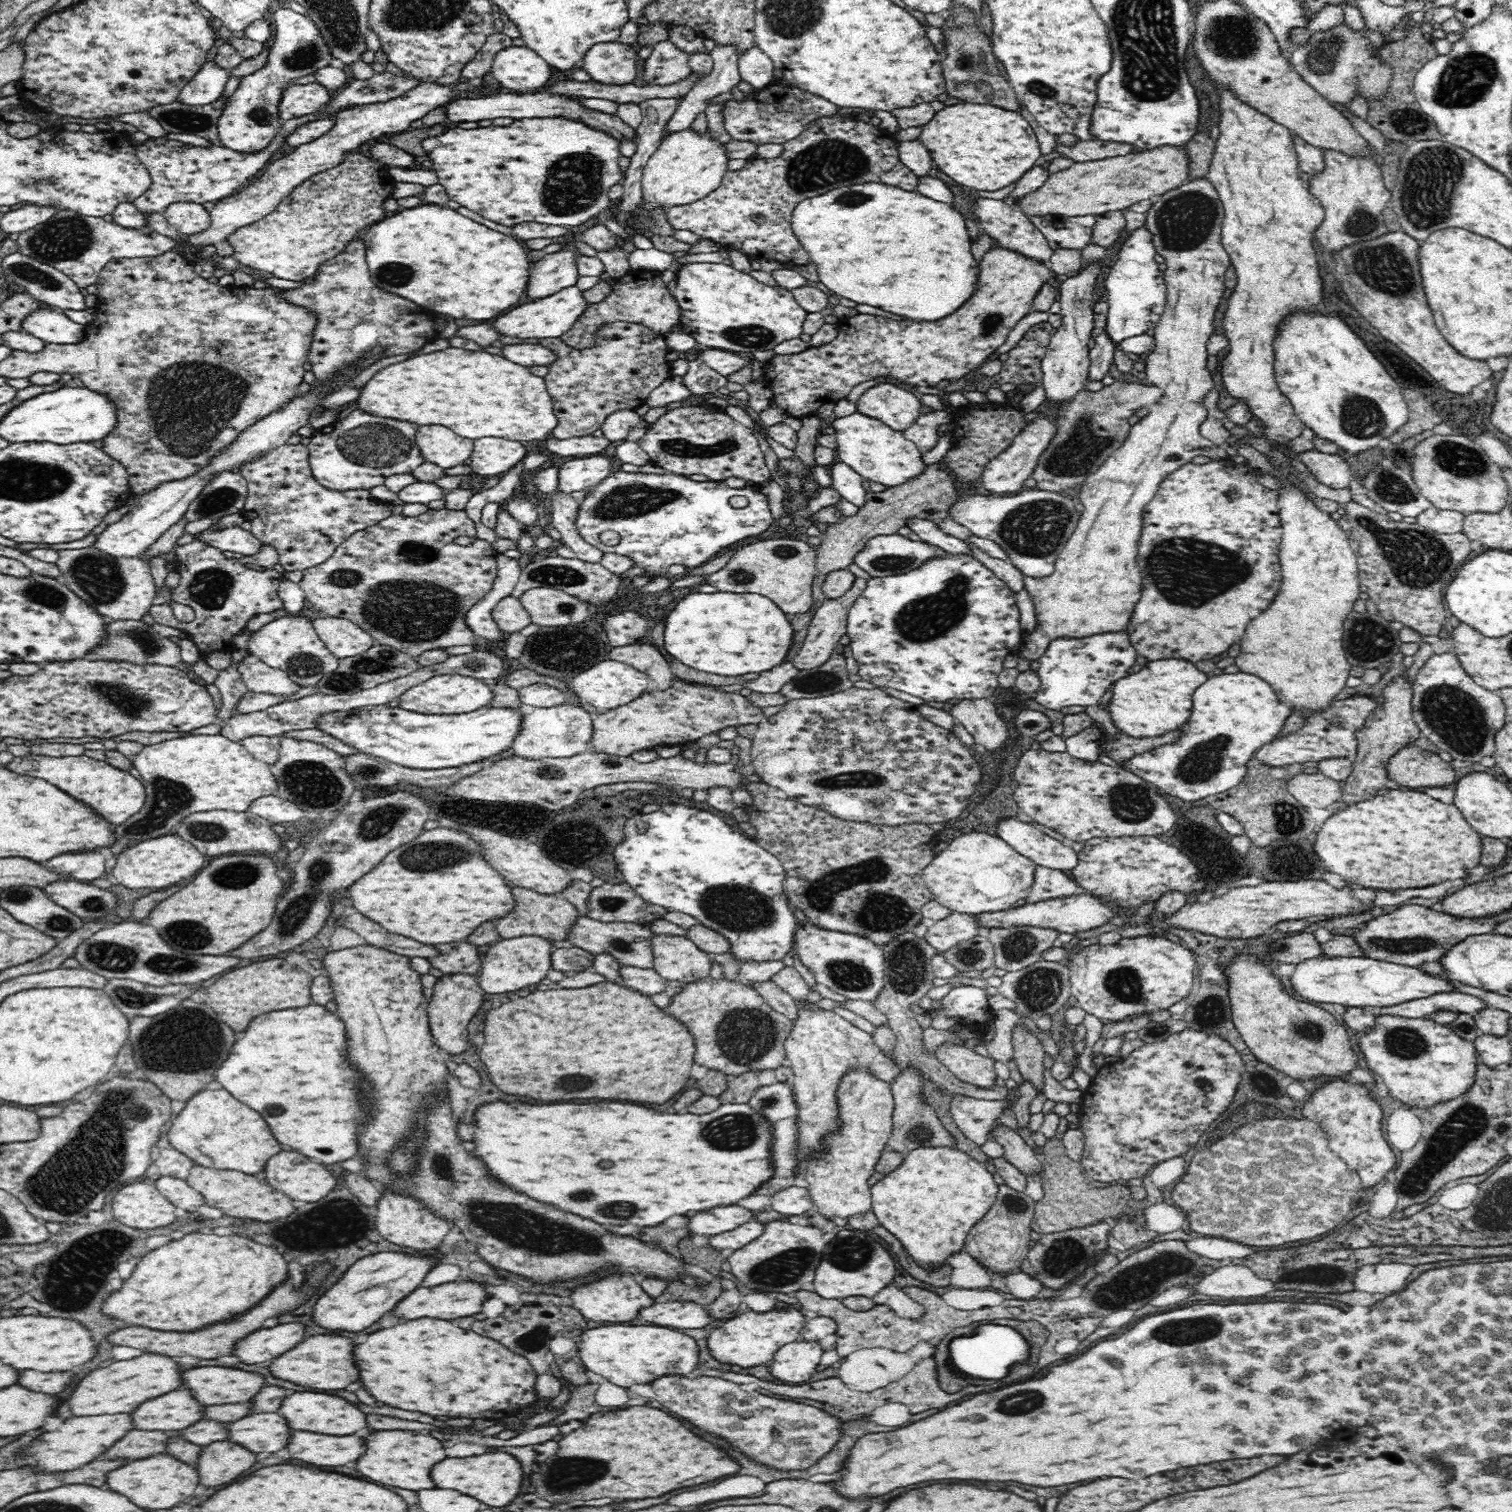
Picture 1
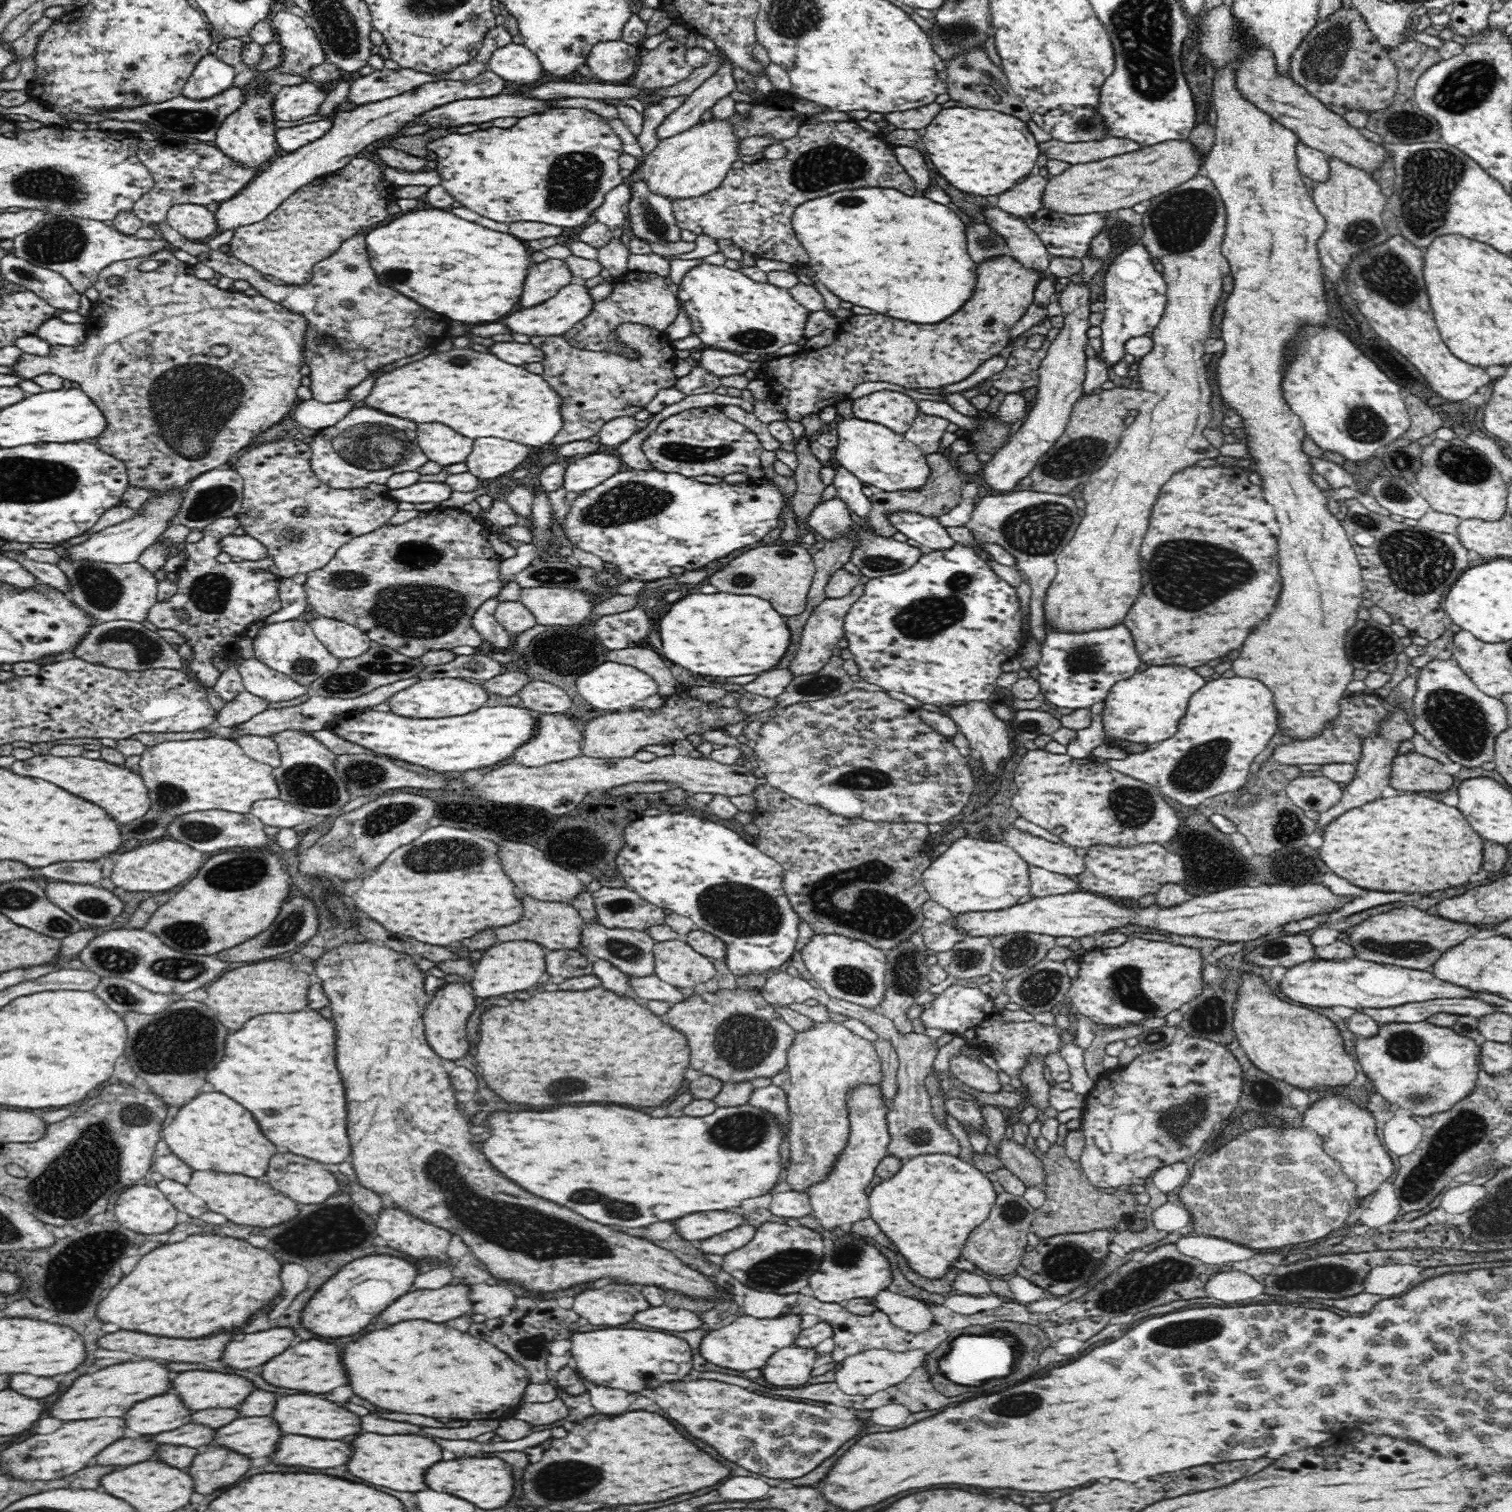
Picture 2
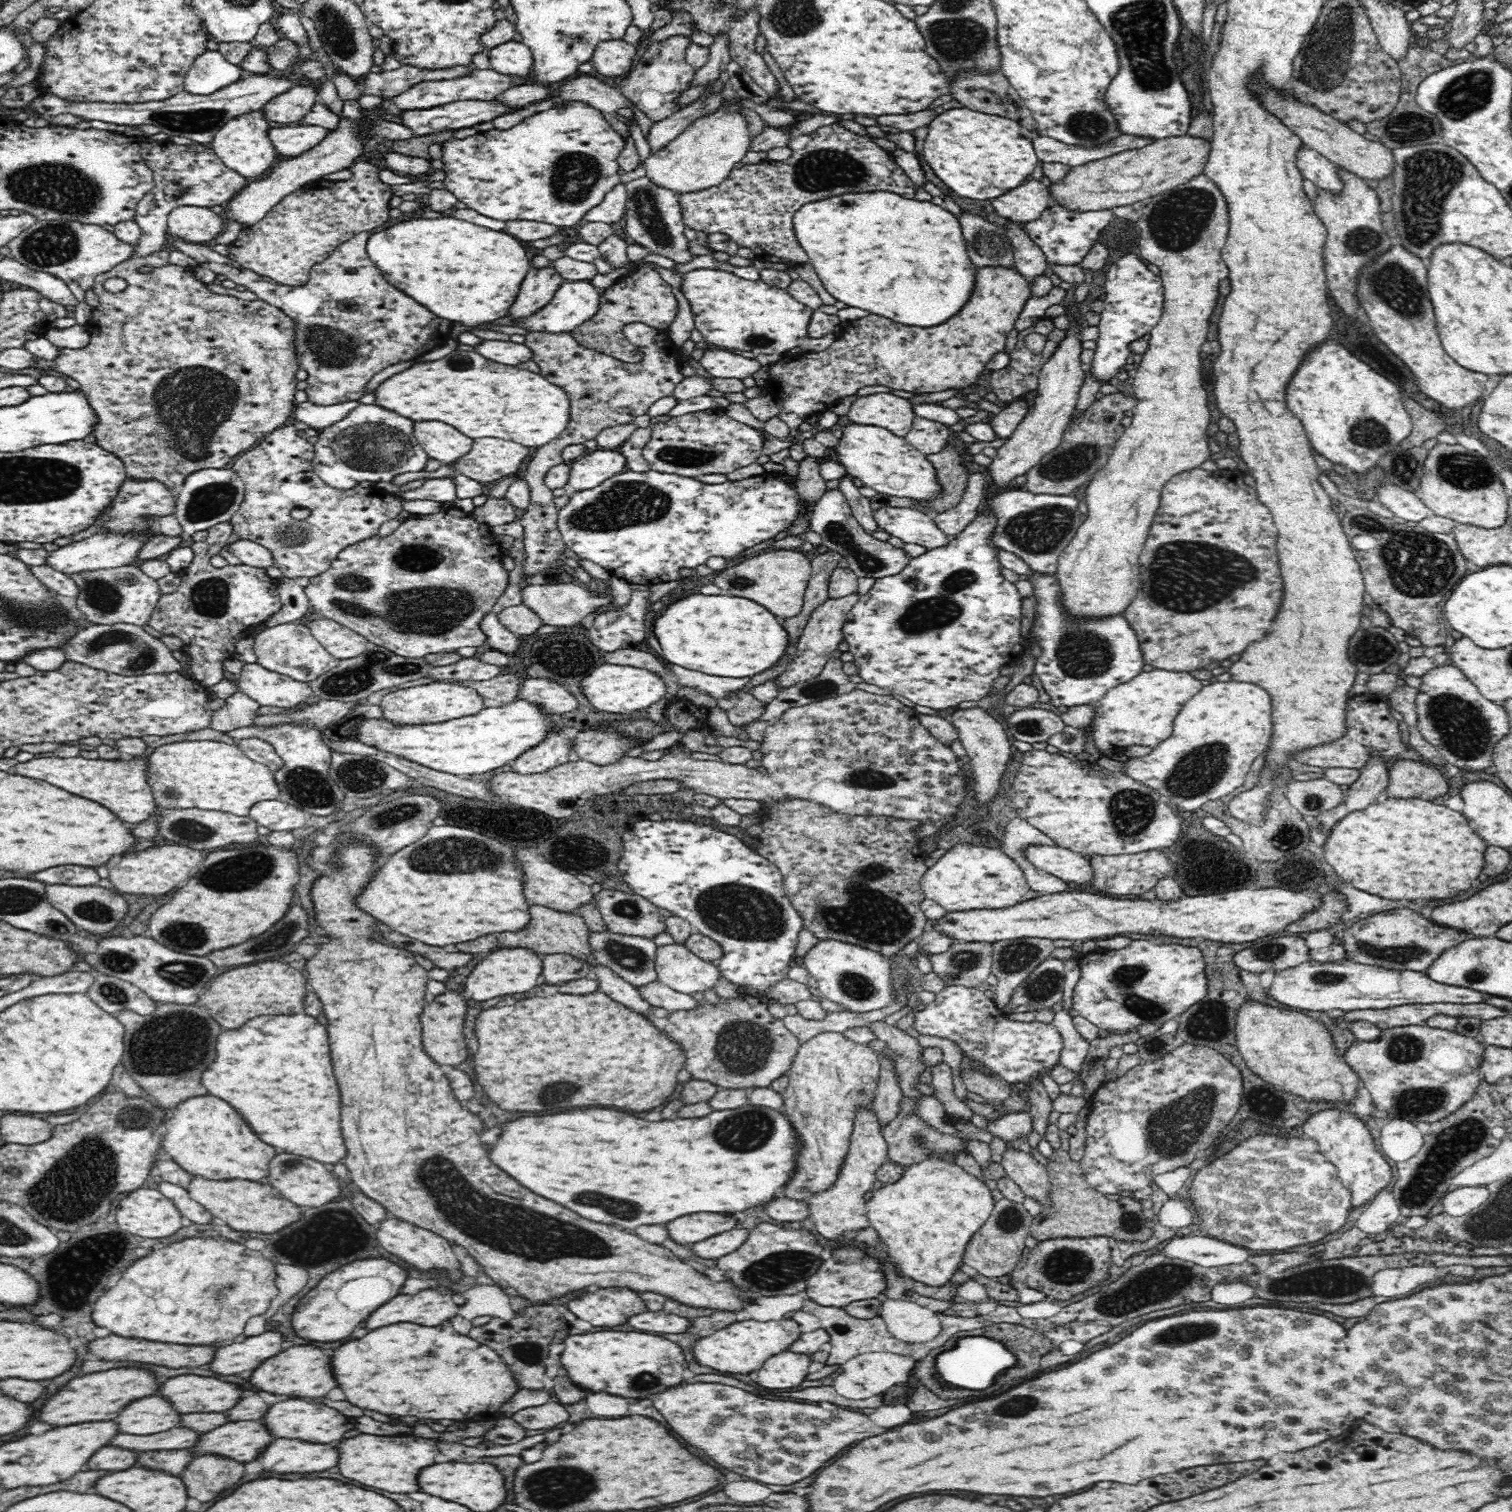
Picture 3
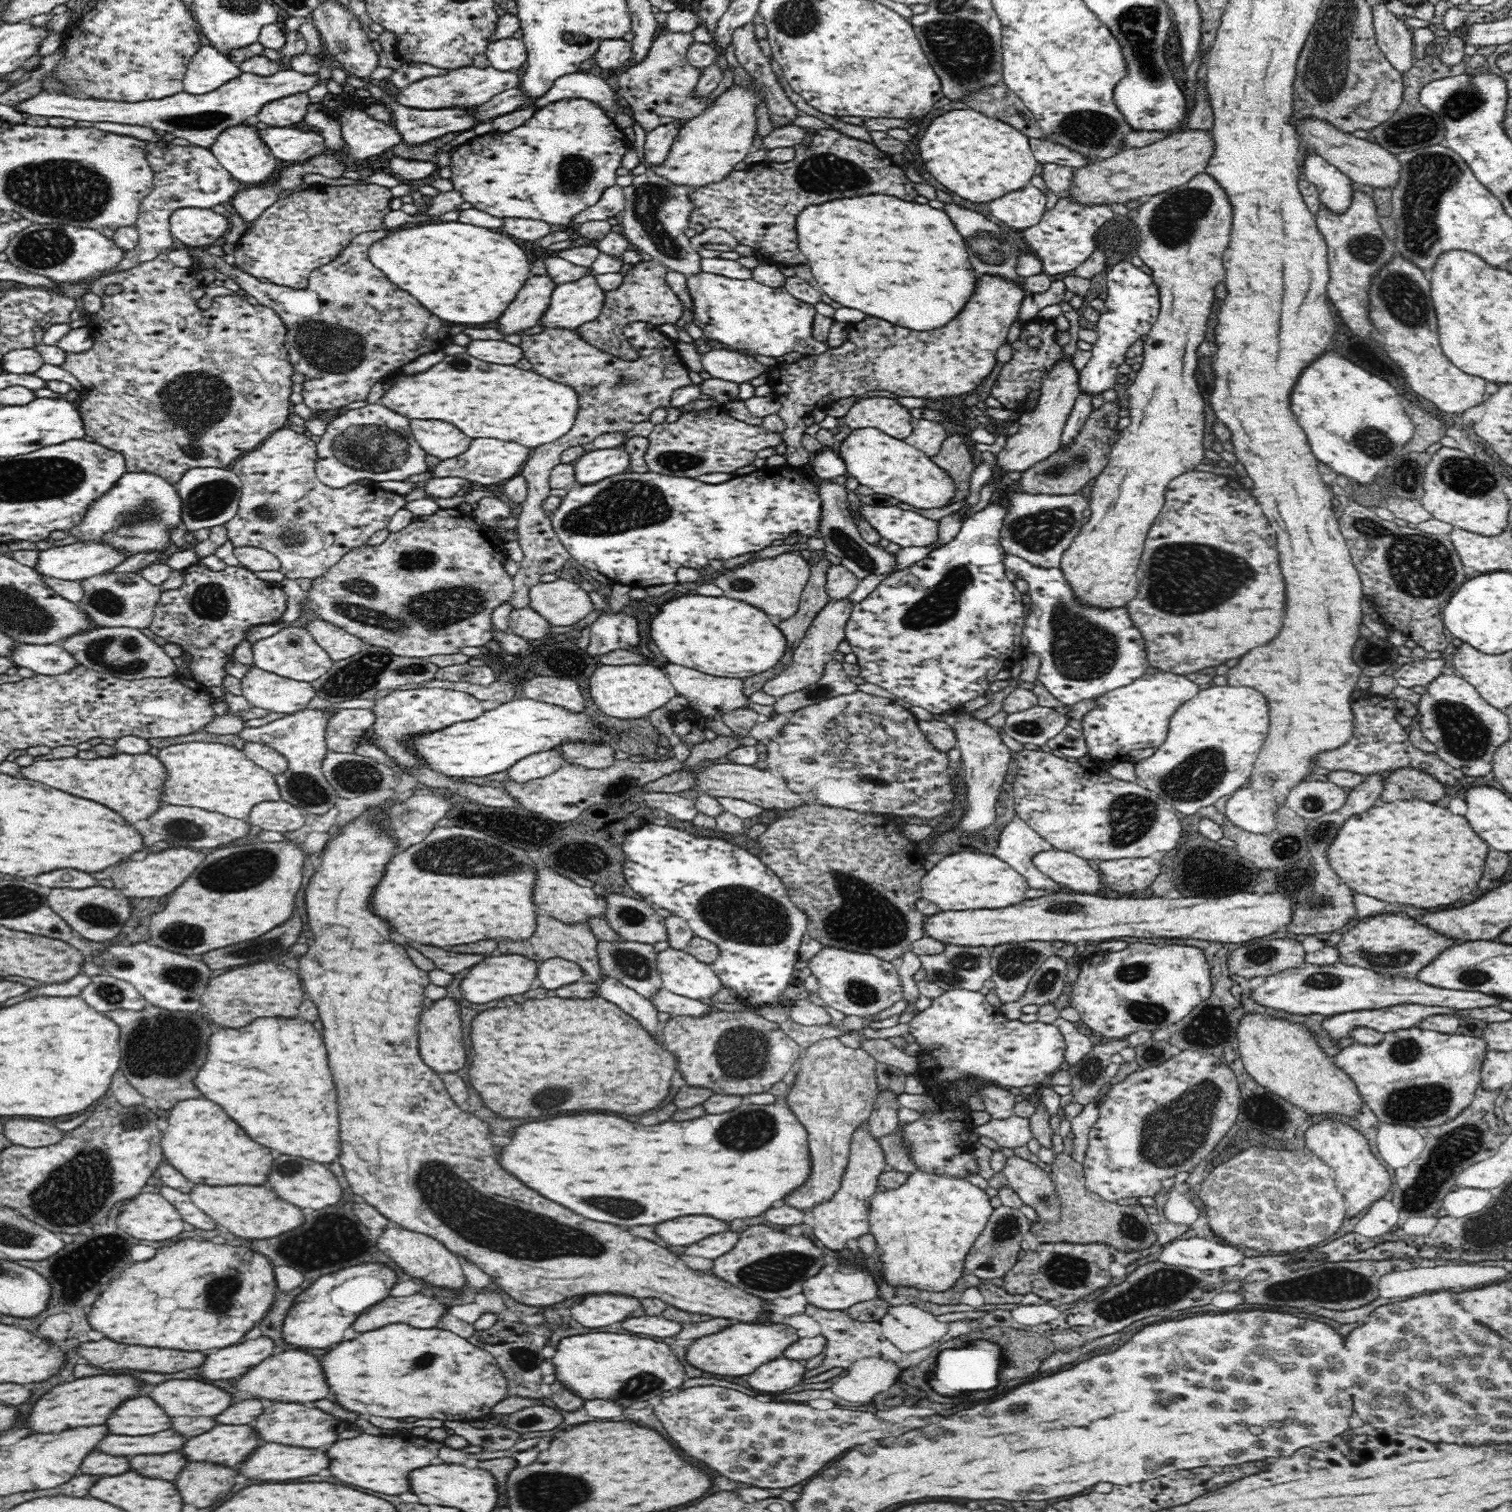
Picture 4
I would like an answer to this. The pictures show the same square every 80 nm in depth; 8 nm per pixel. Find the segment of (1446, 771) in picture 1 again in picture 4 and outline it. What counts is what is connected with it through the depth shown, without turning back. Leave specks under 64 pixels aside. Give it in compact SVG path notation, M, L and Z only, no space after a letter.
M1400 768L1394 770L1385 779L1381 799L1384 802L1422 798L1426 802L1437 802L1445 798L1444 784L1433 776L1417 768Z

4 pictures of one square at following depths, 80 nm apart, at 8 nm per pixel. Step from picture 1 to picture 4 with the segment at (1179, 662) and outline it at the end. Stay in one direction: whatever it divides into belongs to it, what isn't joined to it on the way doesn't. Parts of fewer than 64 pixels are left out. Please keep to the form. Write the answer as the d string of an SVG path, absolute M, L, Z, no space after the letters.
M1159 671L1142 674L1135 682L1104 694L1081 720L1088 755L1097 763L1117 763L1134 750L1158 748L1166 740L1172 715L1198 692L1199 686L1186 675Z

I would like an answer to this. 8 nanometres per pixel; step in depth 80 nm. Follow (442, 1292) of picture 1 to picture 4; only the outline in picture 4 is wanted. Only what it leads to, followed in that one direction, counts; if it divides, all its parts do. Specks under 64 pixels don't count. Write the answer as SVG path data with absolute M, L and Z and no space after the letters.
M421 1293L404 1298L384 1298L384 1302L378 1302L360 1314L352 1328L356 1332L370 1332L396 1322L404 1322L414 1328L434 1328L440 1324L440 1316L448 1314L448 1311L446 1305L435 1296L424 1296Z

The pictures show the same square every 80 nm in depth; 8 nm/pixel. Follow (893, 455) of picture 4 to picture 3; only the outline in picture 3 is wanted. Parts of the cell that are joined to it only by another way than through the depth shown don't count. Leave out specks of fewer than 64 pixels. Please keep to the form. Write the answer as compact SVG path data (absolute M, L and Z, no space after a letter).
M852 422L843 428L843 435L834 448L838 456L837 460L844 465L847 474L853 478L859 478L863 482L863 486L873 488L876 492L914 500L934 500L942 492L942 485L936 480L936 469L926 455L906 442L905 437L896 436L884 427L866 426Z

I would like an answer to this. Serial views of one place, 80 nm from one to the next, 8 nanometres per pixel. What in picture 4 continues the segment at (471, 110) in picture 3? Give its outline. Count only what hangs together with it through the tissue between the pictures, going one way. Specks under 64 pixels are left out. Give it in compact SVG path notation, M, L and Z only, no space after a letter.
M349 74L346 83L353 89L363 88L364 90L368 90L371 92L373 98L390 108L396 118L396 131L398 131L398 134L402 137L402 143L406 145L417 146L427 144L429 141L434 141L436 138L449 133L458 134L461 131L470 130L478 124L476 123L476 117L470 115L468 109L444 108L441 110L419 110L418 108L409 108L399 104L392 96L388 96L374 81L365 81Z

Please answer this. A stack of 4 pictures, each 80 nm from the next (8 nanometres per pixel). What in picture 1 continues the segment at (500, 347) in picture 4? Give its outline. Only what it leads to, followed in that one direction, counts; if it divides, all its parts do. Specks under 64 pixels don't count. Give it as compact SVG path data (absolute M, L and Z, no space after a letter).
M506 341L502 346L502 356L520 366L548 366L555 361L556 353L537 344L521 341Z

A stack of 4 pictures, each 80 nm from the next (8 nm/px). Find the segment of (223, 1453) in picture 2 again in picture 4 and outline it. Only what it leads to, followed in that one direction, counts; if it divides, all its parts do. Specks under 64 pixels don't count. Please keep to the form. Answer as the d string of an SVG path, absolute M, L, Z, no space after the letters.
M188 1462L188 1464L180 1471L176 1478L175 1485L178 1486L183 1504L192 1504L197 1509L212 1506L214 1502L222 1500L228 1490L234 1486L234 1478L236 1478L238 1468L228 1468L211 1462Z

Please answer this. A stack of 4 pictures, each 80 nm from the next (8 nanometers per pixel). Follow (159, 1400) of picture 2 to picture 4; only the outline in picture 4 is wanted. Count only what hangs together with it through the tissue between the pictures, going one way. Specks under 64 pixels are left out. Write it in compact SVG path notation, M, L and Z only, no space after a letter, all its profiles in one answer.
M150 1398L122 1402L106 1422L110 1434L144 1436L170 1428L170 1418Z

